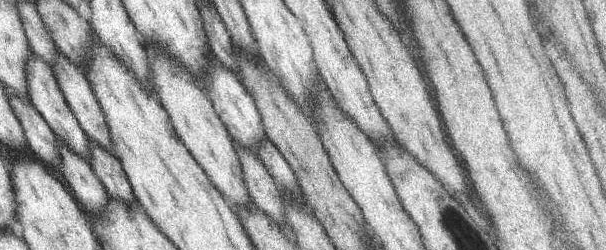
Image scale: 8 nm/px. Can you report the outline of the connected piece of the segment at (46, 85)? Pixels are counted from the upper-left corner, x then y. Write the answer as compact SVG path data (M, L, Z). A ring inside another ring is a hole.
M34 53L29 56L29 64L25 66L28 99L48 123L56 138L62 139L63 143L71 148L71 151L77 152L89 161L91 158L89 152L90 140L84 130L80 128L79 122L70 110L69 103L64 98L51 67L42 57L36 56Z

